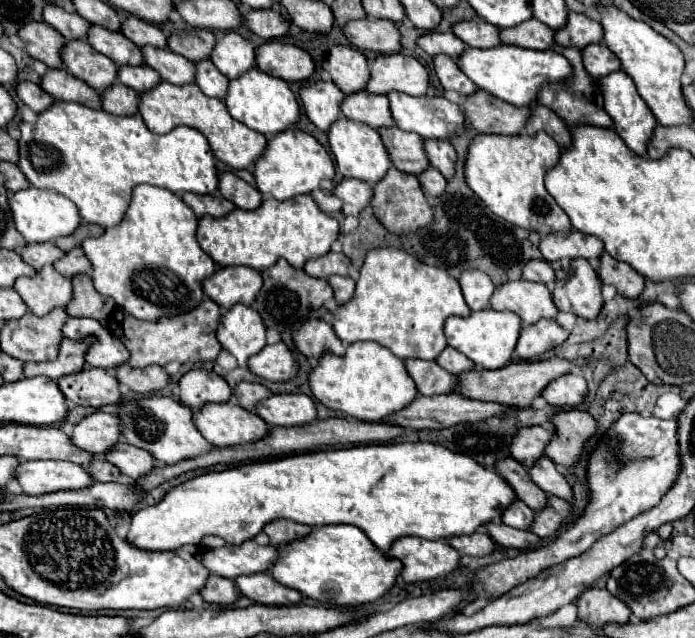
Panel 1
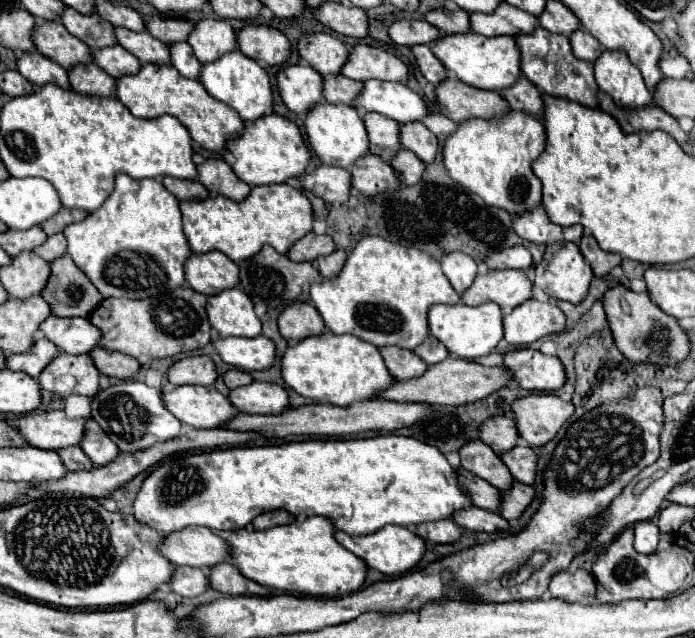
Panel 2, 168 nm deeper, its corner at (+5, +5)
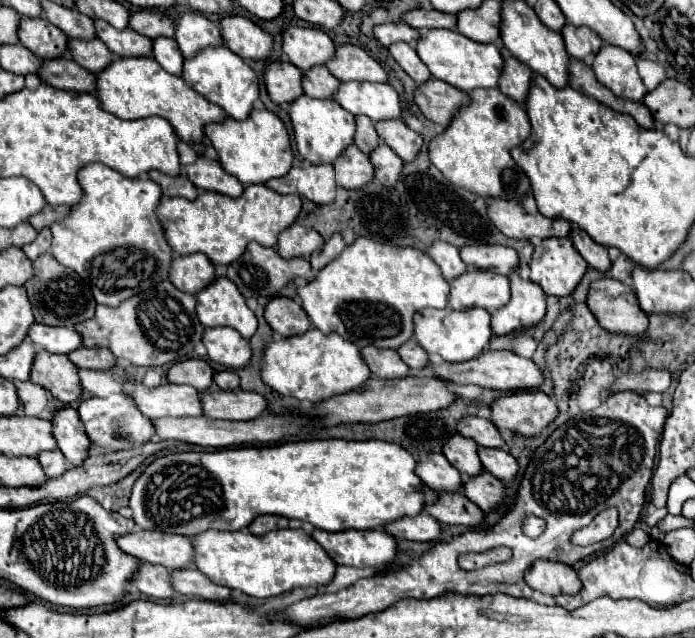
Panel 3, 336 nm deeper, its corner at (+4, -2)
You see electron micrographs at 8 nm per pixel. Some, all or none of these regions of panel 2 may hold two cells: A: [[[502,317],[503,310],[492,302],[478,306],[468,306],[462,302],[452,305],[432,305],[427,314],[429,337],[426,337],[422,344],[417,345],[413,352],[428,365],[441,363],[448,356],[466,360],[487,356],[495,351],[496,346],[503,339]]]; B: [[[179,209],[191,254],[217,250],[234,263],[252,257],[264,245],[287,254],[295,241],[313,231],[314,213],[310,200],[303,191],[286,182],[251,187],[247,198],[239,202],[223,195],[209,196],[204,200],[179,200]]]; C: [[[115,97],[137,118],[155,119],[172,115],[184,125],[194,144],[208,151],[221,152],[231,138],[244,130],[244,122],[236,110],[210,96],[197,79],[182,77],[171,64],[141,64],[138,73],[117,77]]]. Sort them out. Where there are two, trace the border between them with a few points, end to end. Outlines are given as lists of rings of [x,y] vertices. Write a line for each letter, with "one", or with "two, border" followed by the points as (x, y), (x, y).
A: two, border (429, 336), (431, 335), (439, 340), (449, 355)
B: one
C: one

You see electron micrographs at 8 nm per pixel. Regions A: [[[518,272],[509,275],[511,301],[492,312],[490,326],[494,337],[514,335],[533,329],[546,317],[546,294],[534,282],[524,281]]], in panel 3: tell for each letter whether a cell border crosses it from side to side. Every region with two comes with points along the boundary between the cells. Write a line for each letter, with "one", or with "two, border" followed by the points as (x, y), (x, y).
A: one

